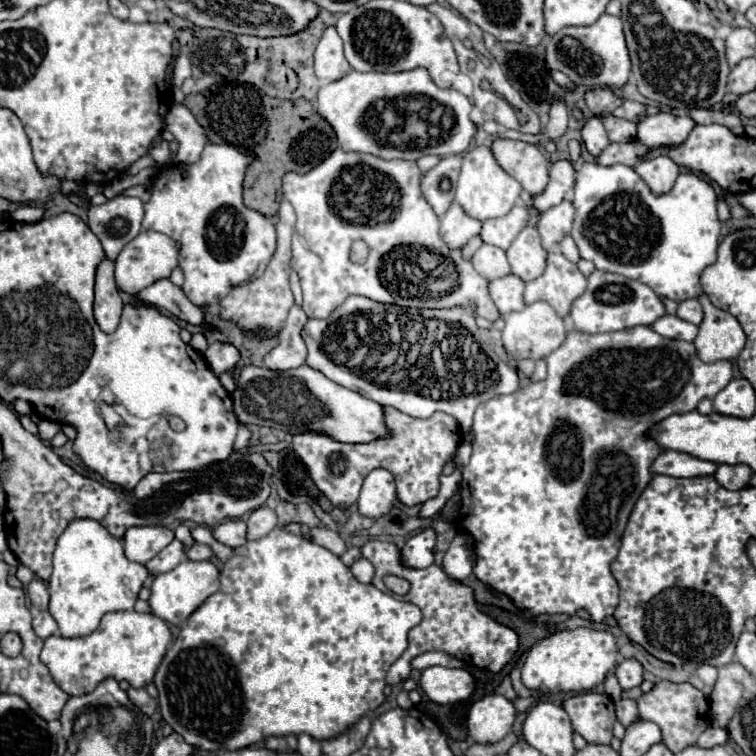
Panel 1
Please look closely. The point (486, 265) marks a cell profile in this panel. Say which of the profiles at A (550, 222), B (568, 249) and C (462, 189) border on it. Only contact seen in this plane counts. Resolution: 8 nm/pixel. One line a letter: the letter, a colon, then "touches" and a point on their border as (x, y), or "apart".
A: apart
B: apart
C: apart

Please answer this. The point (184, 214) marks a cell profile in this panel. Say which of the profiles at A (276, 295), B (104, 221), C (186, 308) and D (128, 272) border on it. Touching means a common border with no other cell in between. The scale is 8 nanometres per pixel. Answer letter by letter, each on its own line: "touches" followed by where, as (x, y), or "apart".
A: touches (231, 290)
B: touches (143, 217)
C: touches (191, 300)
D: touches (161, 232)

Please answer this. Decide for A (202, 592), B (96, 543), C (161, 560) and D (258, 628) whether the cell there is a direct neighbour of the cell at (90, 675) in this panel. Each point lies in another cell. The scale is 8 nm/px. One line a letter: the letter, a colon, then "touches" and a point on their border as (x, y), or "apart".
A: touches (162, 619)
B: touches (97, 627)
C: apart
D: touches (163, 657)

